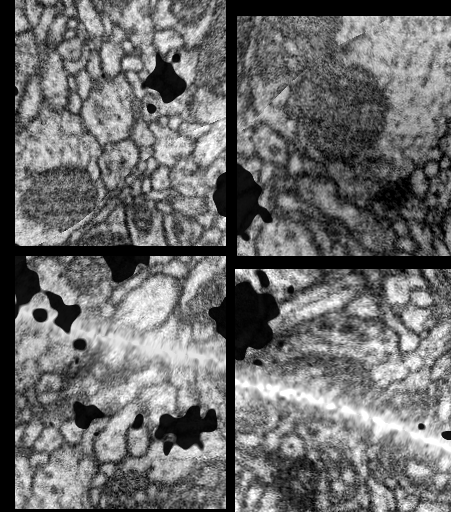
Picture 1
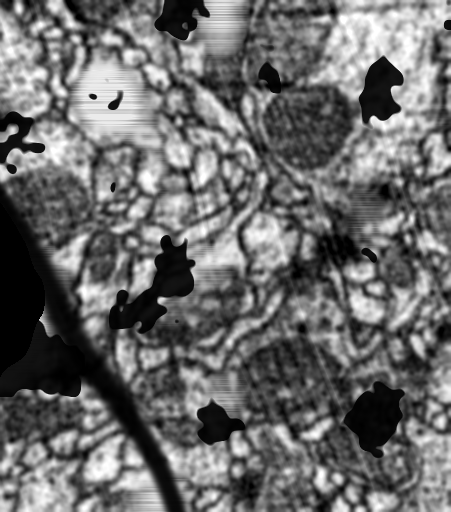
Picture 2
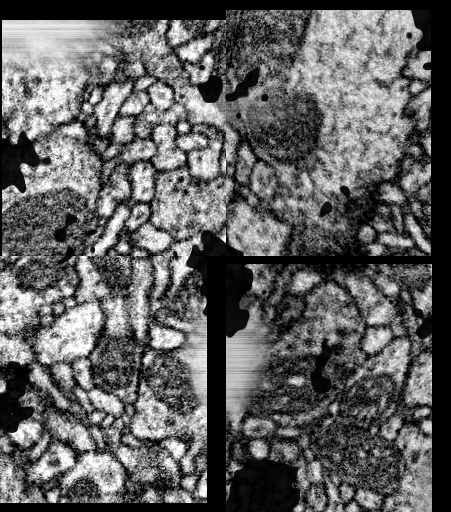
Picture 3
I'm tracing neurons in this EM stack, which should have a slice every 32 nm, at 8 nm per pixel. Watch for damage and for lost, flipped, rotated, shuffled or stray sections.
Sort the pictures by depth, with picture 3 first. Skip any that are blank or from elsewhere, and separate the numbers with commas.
3, 2, 1

